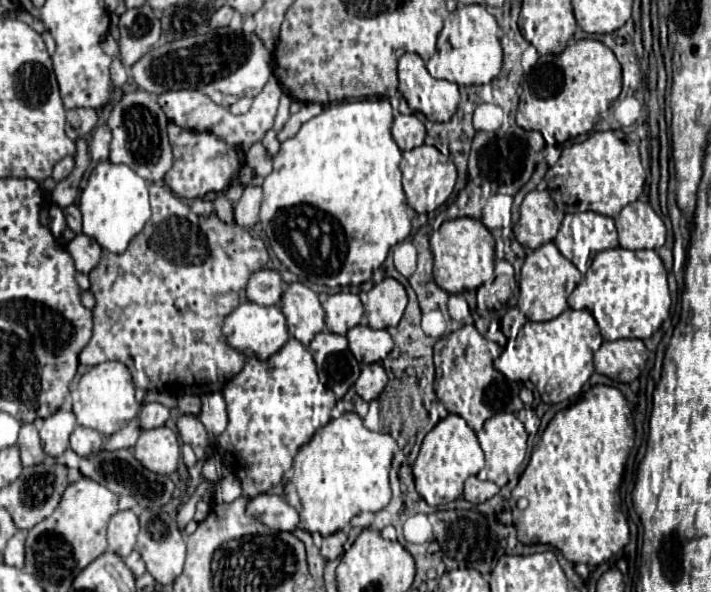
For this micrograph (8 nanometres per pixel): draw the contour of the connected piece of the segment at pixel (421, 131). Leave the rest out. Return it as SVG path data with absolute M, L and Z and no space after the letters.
M398 113L396 119L394 119L392 137L394 137L396 145L402 151L406 151L406 149L414 149L414 147L418 147L418 145L424 143L426 129L424 129L424 125L414 115L402 115L402 113Z

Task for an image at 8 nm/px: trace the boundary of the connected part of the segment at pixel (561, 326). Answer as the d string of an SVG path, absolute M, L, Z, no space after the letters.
M517 308L506 311L500 327L507 343L501 356L494 361L495 368L510 381L530 380L536 385L536 391L544 403L560 403L576 397L594 373L592 355L602 345L602 337L592 313L586 309L566 309L560 317L546 323L526 322L526 317Z

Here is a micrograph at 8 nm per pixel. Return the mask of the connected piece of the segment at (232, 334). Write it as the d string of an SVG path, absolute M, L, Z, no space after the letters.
M244 301L242 305L238 305L226 319L224 319L224 327L222 333L226 337L226 343L242 353L244 357L258 357L260 361L270 359L276 351L280 351L280 347L284 347L284 343L288 341L288 327L286 327L286 319L280 311L280 307L272 305L272 307L260 307L252 301Z

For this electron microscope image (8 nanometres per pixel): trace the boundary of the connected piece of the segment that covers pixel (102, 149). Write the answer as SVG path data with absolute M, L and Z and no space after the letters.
M98 125L90 135L90 155L94 161L108 159L108 145L112 141L112 131L108 125Z

